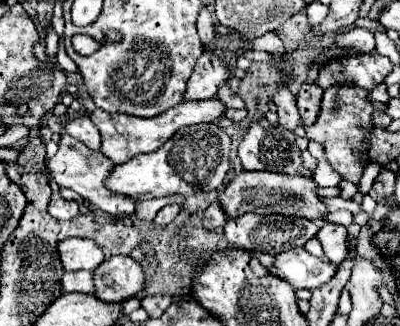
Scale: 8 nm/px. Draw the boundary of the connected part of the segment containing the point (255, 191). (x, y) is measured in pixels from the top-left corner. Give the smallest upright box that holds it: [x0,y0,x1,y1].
[218,171,328,221]

